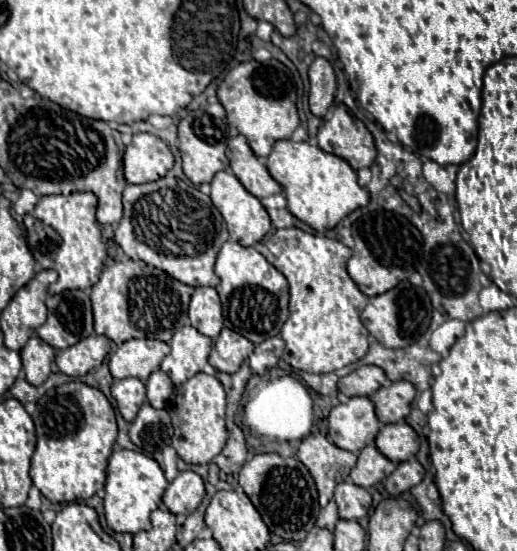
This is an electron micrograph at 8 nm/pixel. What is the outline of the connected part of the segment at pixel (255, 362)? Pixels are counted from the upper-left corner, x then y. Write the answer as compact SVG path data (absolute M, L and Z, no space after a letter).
M272 336L258 344L250 356L250 368L254 374L264 376L270 368L274 368L284 352L284 340L280 336Z

